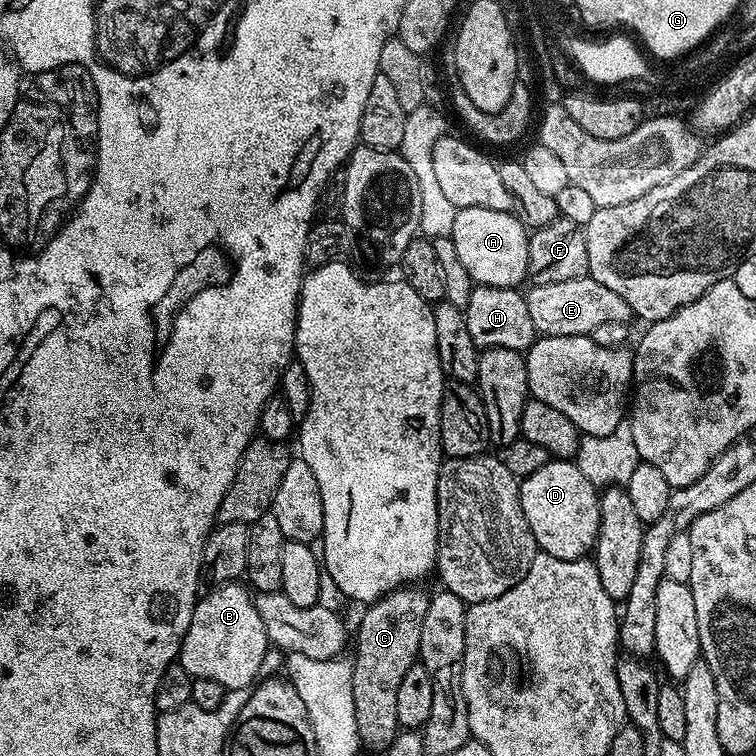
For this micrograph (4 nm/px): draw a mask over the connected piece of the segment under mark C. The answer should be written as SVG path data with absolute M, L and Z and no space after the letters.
M405 586L388 592L381 600L373 600L363 609L364 617L354 628L356 656L352 661L354 714L358 718L358 734L365 749L387 750L398 731L398 685L406 670L417 663L422 642L422 618L426 618L429 593L420 586Z

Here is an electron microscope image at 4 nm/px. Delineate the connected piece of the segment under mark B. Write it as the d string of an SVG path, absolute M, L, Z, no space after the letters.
M224 582L213 588L216 588L213 592L205 591L197 599L178 663L194 678L214 678L214 682L222 682L225 690L251 689L261 675L260 667L270 650L266 626L262 626L262 618L258 618L253 593L243 583Z

